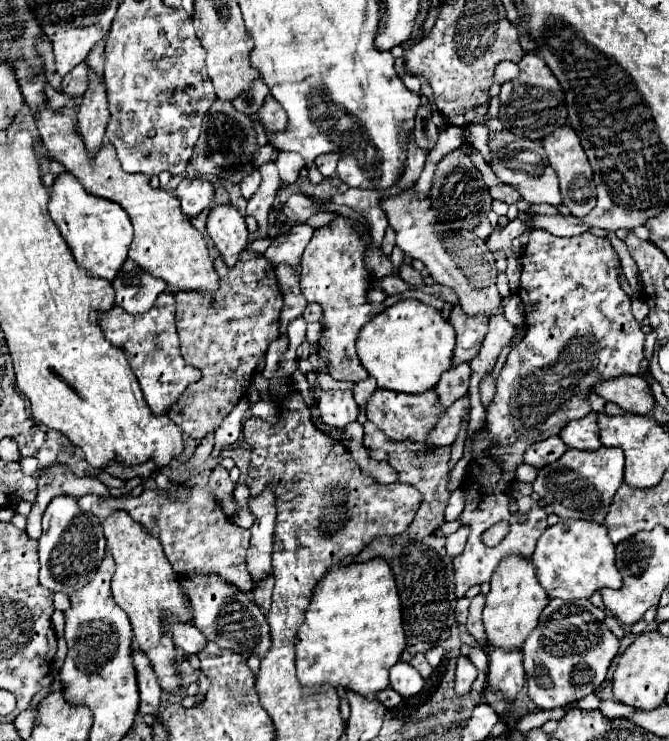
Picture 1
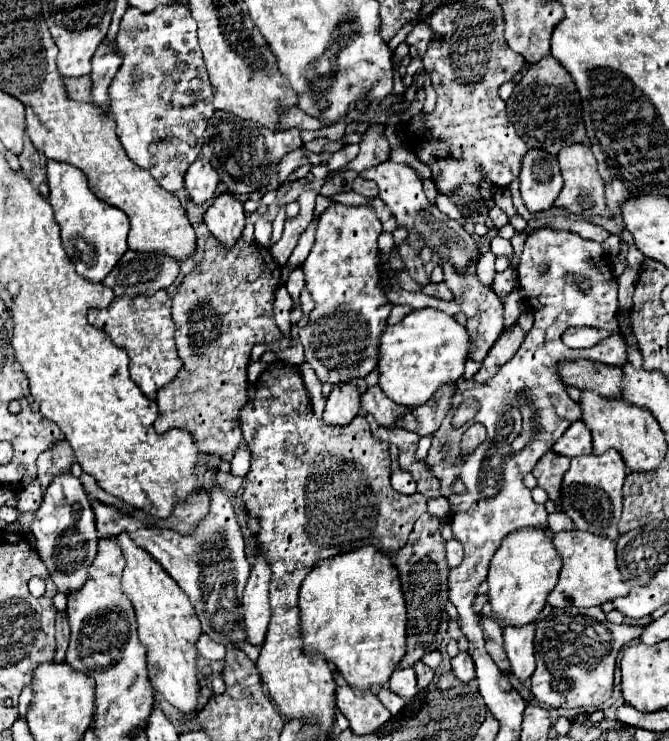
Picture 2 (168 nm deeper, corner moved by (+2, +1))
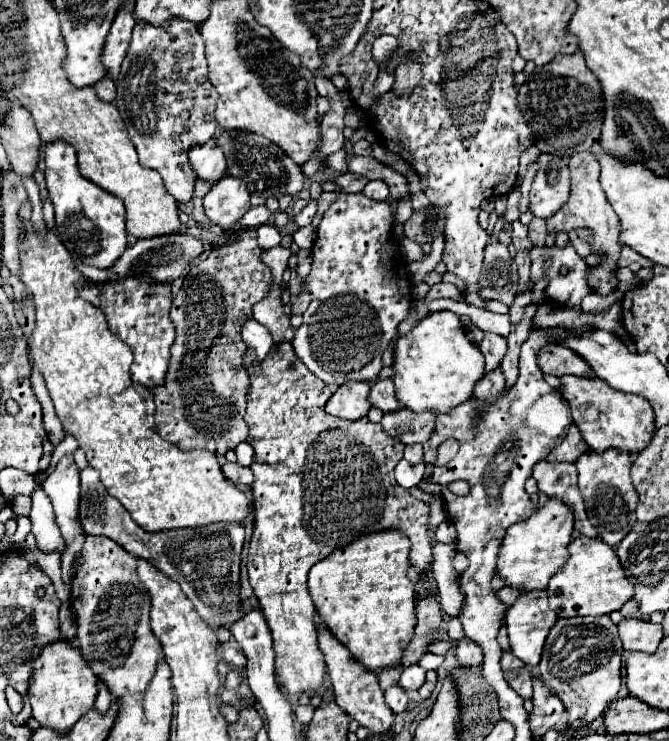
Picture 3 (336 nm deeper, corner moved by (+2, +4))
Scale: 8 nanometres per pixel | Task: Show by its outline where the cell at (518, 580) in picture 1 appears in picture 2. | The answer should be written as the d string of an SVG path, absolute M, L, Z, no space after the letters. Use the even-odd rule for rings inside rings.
M523 528L509 534L499 550L495 552L491 566L489 566L489 604L493 608L493 616L501 626L515 626L521 628L531 624L539 618L541 610L547 604L547 594L559 580L561 558L551 544L553 534L541 528Z

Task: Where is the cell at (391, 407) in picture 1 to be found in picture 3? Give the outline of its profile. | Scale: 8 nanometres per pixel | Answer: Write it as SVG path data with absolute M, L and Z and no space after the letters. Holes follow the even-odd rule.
M391 379L377 381L377 383L371 387L369 401L371 401L373 407L379 407L383 413L399 409L399 401L397 401L397 397L395 397L395 385L393 385L393 381L391 381Z

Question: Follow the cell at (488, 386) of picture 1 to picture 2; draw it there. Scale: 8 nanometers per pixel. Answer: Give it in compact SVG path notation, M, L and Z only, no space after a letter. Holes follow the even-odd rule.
M515 324L515 328L505 328L503 336L499 336L499 340L491 346L491 352L485 356L479 372L473 376L475 382L487 382L489 378L493 378L497 374L497 370L509 362L515 354L515 350L521 346L523 342L523 330Z

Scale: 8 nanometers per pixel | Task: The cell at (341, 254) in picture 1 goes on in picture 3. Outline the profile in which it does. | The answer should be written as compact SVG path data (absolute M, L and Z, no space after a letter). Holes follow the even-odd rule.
M341 193L337 197L337 201L325 211L325 215L321 219L321 225L317 229L317 239L315 239L315 245L313 245L311 273L305 277L305 287L311 293L311 303L309 303L307 311L303 313L303 325L295 331L295 337L293 337L291 343L293 343L295 355L305 363L305 367L313 375L317 375L321 381L325 381L327 385L343 385L343 383L347 383L351 379L355 379L355 381L375 381L379 371L383 369L383 361L381 361L383 351L387 349L389 341L393 337L397 337L399 323L405 321L407 315L409 315L409 309L411 309L411 287L407 283L407 261L401 255L399 243L393 239L391 225L393 225L393 207L391 207L391 203L389 201L371 201L363 193L353 193L353 195Z

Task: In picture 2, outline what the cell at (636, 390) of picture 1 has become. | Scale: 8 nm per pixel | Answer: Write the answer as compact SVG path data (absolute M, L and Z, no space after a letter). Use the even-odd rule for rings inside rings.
M563 362L559 366L561 378L569 386L577 386L579 390L597 392L603 398L621 398L623 386L623 370L617 366L607 366L599 362Z

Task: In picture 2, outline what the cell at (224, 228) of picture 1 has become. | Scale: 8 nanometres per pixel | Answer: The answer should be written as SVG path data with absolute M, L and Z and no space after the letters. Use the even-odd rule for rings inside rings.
M229 192L219 194L205 212L205 224L225 248L233 248L245 228L243 204Z

